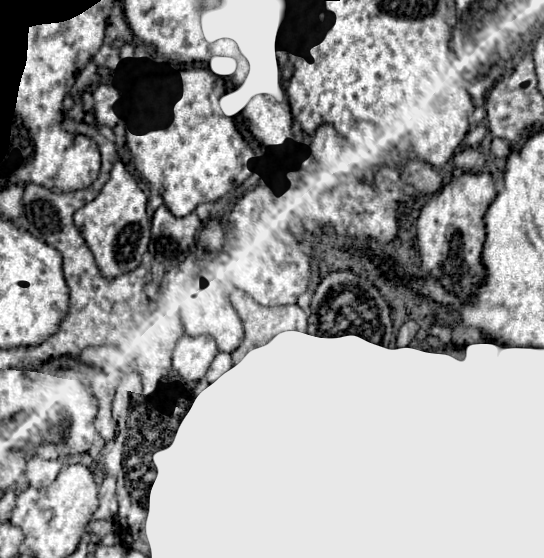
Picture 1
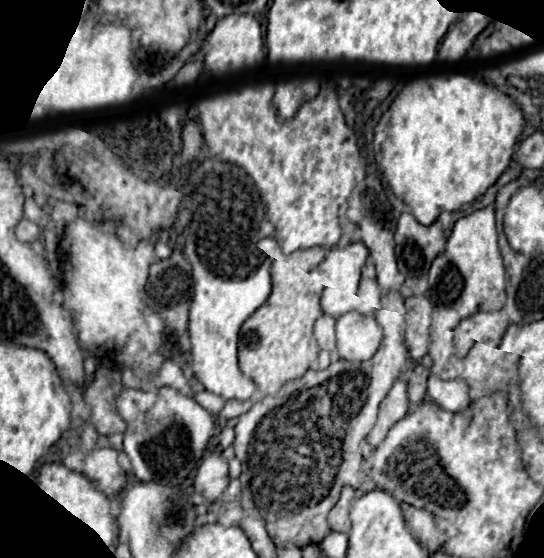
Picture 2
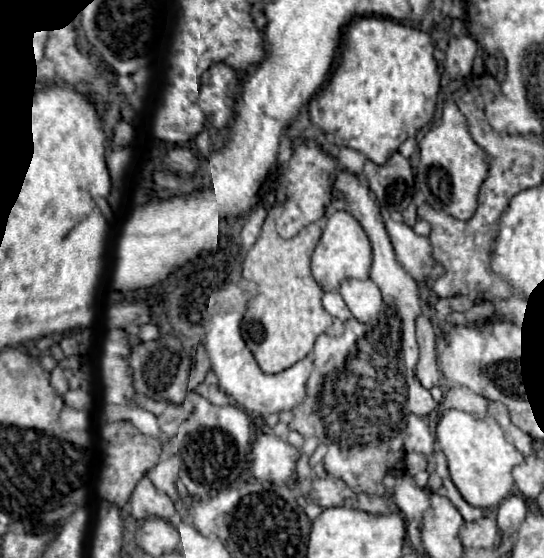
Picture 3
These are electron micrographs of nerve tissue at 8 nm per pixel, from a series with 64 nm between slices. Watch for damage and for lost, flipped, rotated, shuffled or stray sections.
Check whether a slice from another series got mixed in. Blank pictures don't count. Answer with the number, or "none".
none

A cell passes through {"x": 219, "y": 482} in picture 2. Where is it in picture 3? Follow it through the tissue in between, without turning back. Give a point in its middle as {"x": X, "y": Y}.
{"x": 273, "y": 460}

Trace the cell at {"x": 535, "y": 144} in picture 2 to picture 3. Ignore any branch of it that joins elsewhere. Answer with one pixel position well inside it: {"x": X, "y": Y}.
{"x": 462, "y": 52}

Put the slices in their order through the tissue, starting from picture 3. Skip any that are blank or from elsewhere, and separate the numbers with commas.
3, 1, 2

